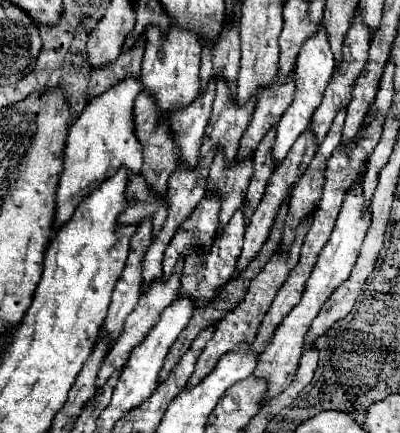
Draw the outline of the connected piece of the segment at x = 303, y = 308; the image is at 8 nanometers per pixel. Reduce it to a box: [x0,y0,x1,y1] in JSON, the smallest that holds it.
[255,174,371,400]

